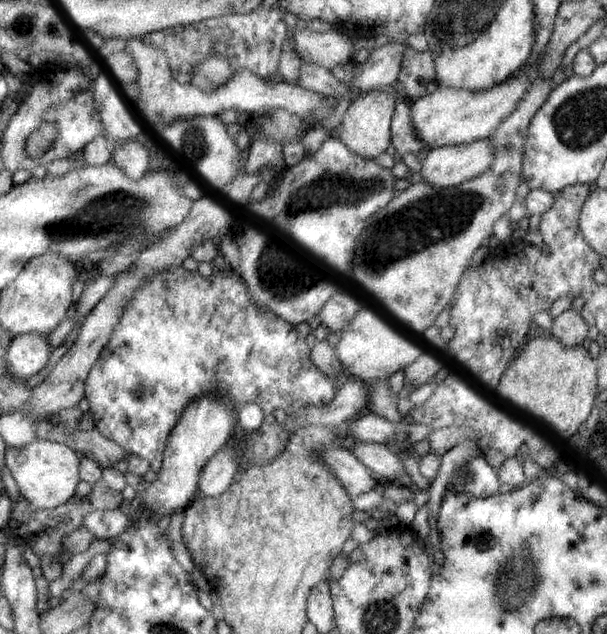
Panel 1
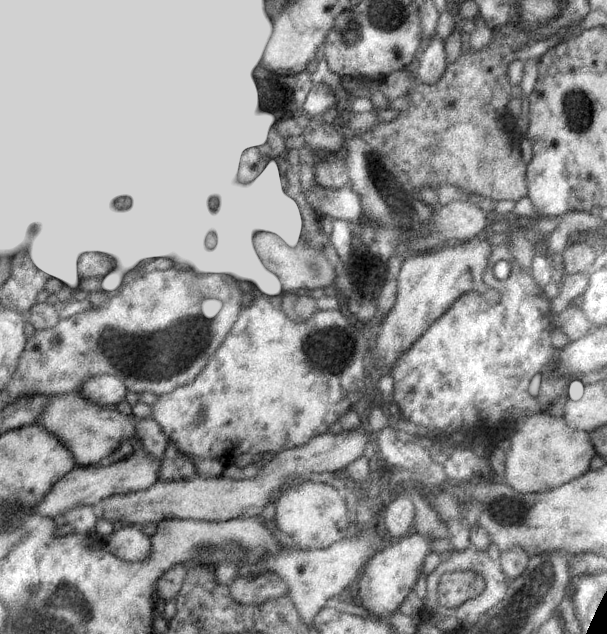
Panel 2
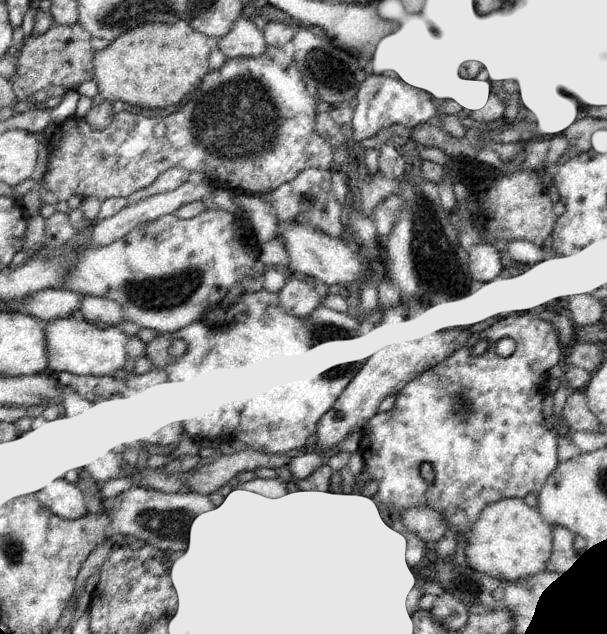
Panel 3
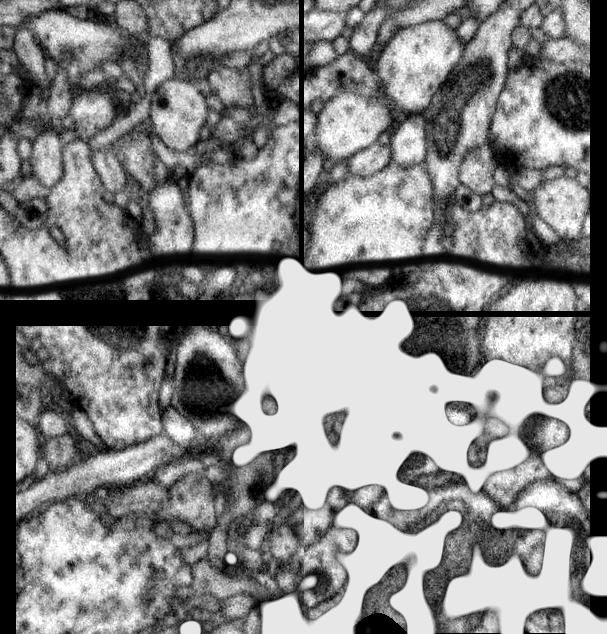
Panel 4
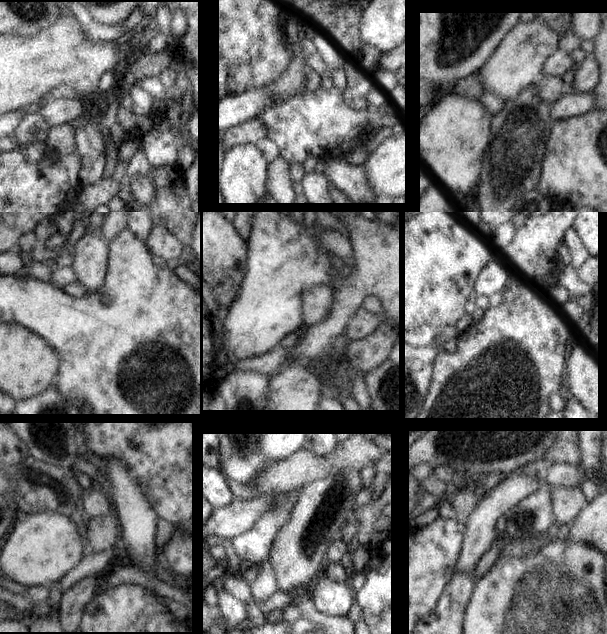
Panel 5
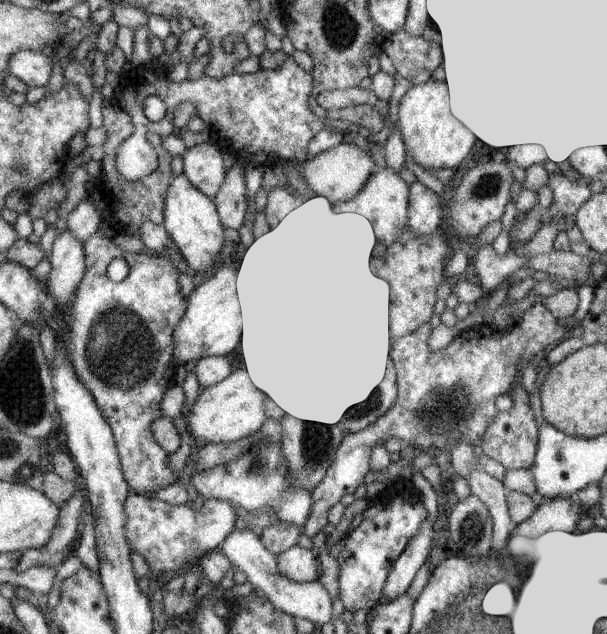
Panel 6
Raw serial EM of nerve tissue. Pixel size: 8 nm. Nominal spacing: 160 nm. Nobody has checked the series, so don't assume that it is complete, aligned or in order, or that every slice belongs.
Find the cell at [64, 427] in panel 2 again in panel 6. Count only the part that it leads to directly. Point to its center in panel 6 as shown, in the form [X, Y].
[338, 174]

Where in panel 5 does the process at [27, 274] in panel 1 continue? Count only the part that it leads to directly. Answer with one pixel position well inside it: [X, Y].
[19, 362]

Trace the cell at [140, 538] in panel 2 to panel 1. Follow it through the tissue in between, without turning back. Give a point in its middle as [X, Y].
[327, 50]

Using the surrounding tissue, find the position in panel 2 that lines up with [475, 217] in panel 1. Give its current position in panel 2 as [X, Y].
[92, 329]

